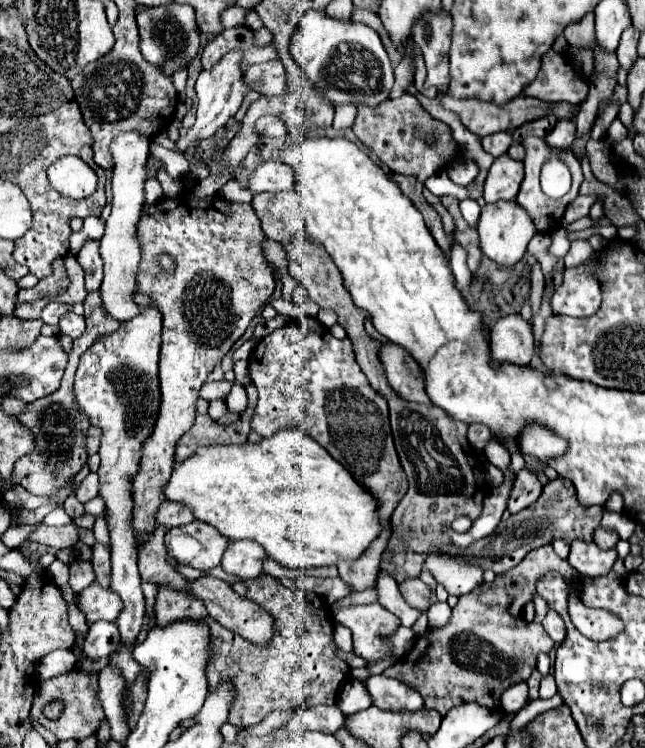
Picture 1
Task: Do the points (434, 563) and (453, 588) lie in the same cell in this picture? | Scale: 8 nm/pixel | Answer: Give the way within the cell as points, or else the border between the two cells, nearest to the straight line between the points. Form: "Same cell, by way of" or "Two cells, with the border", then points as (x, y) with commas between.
Same cell, by way of (449, 574)

